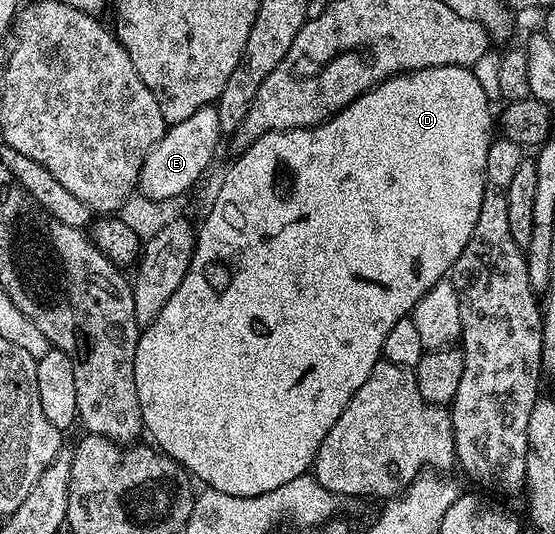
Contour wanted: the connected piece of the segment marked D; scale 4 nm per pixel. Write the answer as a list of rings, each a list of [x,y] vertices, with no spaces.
[[[443,66],[442,68],[414,70],[411,74],[398,74],[394,78],[388,78],[381,82],[373,90],[367,90],[365,94],[361,94],[345,110],[335,114],[327,122],[321,122],[320,125],[307,130],[270,132],[266,136],[254,140],[254,144],[250,144],[250,148],[239,151],[235,155],[236,163],[225,172],[224,183],[221,184],[216,199],[213,200],[212,207],[209,208],[208,215],[204,218],[204,223],[198,226],[196,247],[190,260],[190,268],[186,272],[182,284],[178,284],[174,296],[170,296],[170,300],[166,300],[162,312],[158,312],[156,319],[149,326],[141,329],[138,348],[134,352],[134,384],[138,388],[138,404],[142,412],[147,437],[152,437],[151,441],[155,443],[160,453],[167,454],[169,458],[174,459],[178,465],[188,471],[193,479],[199,480],[201,478],[205,487],[212,487],[218,492],[228,493],[234,497],[252,497],[279,488],[282,484],[294,480],[295,477],[307,475],[313,469],[316,453],[322,440],[326,440],[326,432],[330,432],[330,428],[334,428],[334,420],[338,420],[338,416],[342,416],[342,412],[346,408],[346,404],[350,404],[354,392],[358,392],[358,388],[362,388],[362,384],[366,384],[366,376],[370,376],[374,364],[381,361],[386,335],[390,333],[390,328],[394,328],[394,324],[398,324],[398,320],[409,317],[413,308],[418,304],[418,300],[422,300],[422,296],[426,296],[426,292],[430,288],[434,288],[434,284],[442,281],[445,275],[451,271],[458,256],[462,256],[462,248],[466,248],[466,244],[474,232],[474,224],[478,224],[478,212],[482,208],[482,192],[486,176],[486,156],[494,137],[494,110],[492,114],[491,108],[488,107],[488,94],[484,91],[483,84],[472,73],[473,71],[466,66]]]

